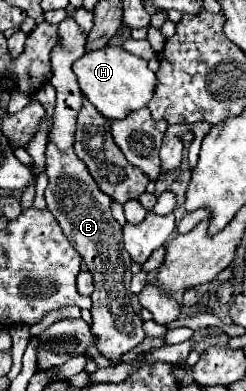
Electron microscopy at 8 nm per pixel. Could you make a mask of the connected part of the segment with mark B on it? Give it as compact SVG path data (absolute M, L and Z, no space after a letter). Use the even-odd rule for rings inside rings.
M67 17L65 21L59 23L59 35L61 41L51 53L51 67L53 67L53 77L51 85L57 91L57 103L55 103L55 113L53 113L53 125L49 131L47 139L47 151L45 151L45 163L47 169L45 173L49 175L49 185L45 189L45 199L47 199L47 209L55 215L59 221L67 241L71 247L83 257L85 265L89 267L95 283L95 291L91 295L93 299L93 335L97 337L97 349L109 357L111 361L119 361L119 357L127 351L131 351L135 345L139 345L145 339L143 333L143 321L135 313L131 305L131 291L129 291L129 281L131 281L131 257L125 253L123 247L123 231L121 225L113 219L109 203L111 199L97 187L93 177L87 171L87 165L75 155L73 143L75 143L75 121L77 113L81 109L81 99L83 93L77 85L75 73L73 73L73 61L77 61L85 53L85 35L81 33L79 25L75 23L73 17Z

